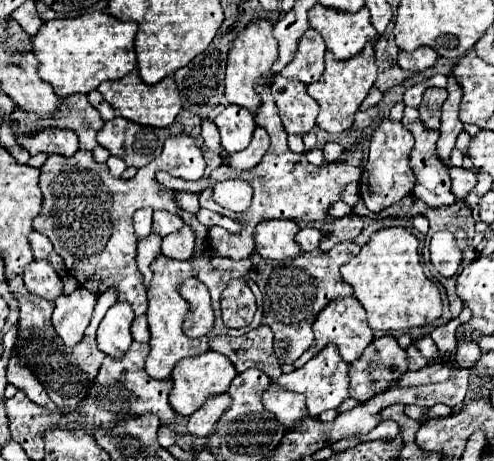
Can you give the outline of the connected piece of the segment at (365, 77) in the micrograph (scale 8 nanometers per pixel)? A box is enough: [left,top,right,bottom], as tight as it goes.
[307,43,377,133]

